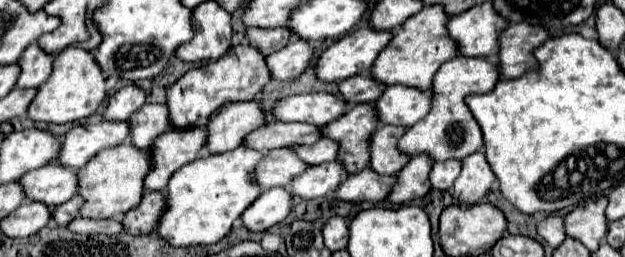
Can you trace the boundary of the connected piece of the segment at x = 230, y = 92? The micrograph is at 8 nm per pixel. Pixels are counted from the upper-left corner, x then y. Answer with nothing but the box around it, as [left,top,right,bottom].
[167,46,269,128]

